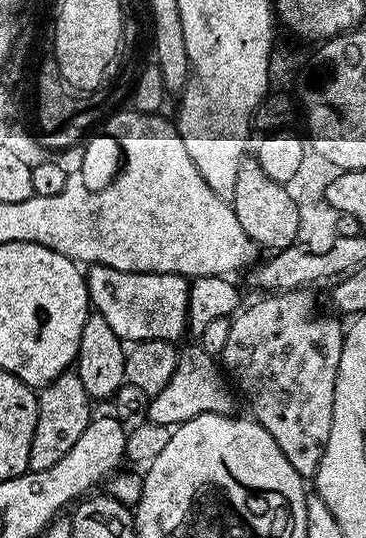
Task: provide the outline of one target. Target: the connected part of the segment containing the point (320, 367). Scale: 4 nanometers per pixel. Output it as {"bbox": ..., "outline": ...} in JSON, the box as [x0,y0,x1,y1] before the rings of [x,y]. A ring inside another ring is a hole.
{"bbox":[220,289,344,481],"outline":[[[299,289],[266,293],[258,297],[262,299],[256,300],[251,307],[243,306],[229,320],[228,342],[224,344],[220,356],[225,374],[240,395],[242,390],[250,406],[249,414],[260,426],[268,429],[268,433],[272,433],[272,441],[280,445],[280,453],[288,457],[292,469],[296,469],[296,473],[300,473],[306,481],[313,480],[314,474],[320,469],[328,433],[332,429],[336,377],[344,338],[344,327],[333,319],[333,314],[318,315],[312,292],[310,289]]]}

